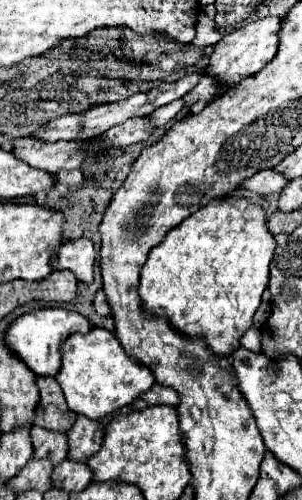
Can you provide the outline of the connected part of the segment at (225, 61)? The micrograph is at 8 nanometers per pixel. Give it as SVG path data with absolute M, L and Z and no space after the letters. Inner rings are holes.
M265 16L265 18L257 18L247 22L245 26L235 28L233 32L225 34L221 42L215 44L215 52L209 58L209 66L207 66L207 74L215 76L217 80L221 80L223 84L227 84L229 88L235 86L237 82L241 82L243 78L257 74L261 68L265 68L273 56L277 54L279 48L279 32L281 32L281 18L277 16Z

